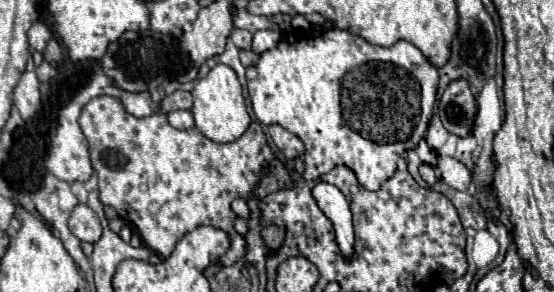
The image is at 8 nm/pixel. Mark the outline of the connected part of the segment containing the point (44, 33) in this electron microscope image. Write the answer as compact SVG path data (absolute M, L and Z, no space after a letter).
M34 23L32 27L30 27L30 31L28 31L28 43L30 43L30 47L32 49L36 49L36 51L44 51L44 47L46 47L46 43L50 41L50 37L52 37L52 33L50 33L50 29L44 25L44 23Z

